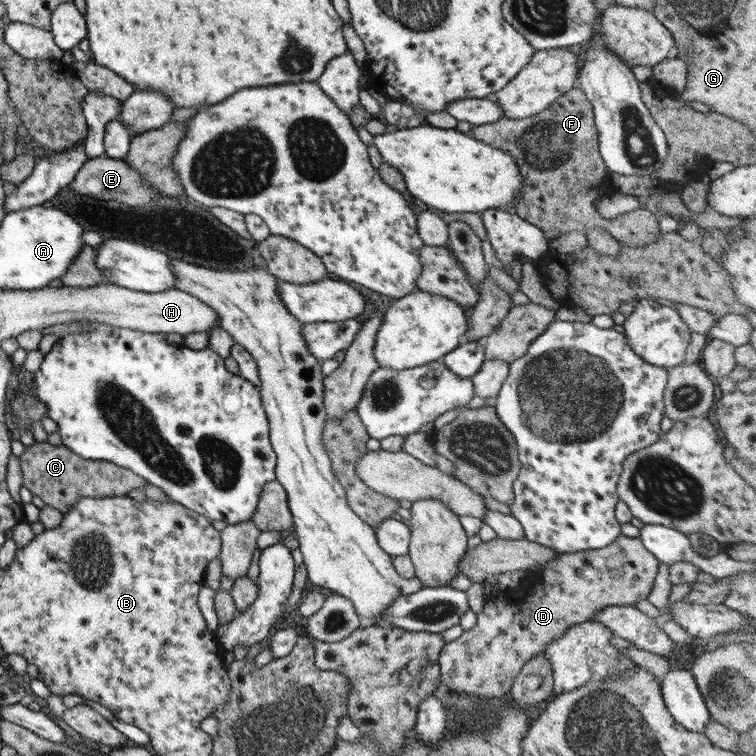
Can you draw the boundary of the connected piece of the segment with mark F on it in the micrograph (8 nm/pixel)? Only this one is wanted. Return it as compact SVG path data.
M577 85L538 114L520 120L500 119L485 125L473 125L472 138L506 150L515 159L523 178L523 189L513 202L514 211L542 231L559 230L562 235L595 228L610 234L626 247L644 247L659 238L660 218L644 205L615 219L606 220L596 210L596 201L613 192L610 174L600 156L593 106Z

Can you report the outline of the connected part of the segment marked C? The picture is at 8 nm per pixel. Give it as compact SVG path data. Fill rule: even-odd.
M47 441L25 447L20 459L23 472L23 485L33 494L39 496L44 504L57 508L63 514L76 504L78 498L125 496L132 490L144 488L147 480L134 474L131 470L108 461L93 461L78 456L63 444L49 444Z

